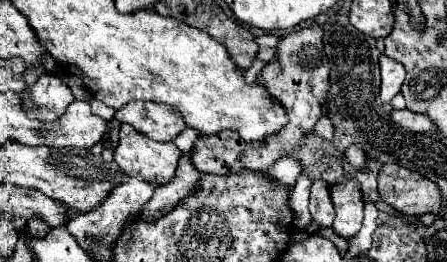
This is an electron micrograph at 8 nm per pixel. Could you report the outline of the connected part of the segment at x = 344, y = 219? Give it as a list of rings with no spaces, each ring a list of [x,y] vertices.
[[[342,178],[340,184],[330,188],[332,204],[336,210],[336,220],[332,230],[342,236],[344,240],[350,240],[352,236],[358,234],[362,226],[362,196],[360,196],[360,186],[356,180]]]

